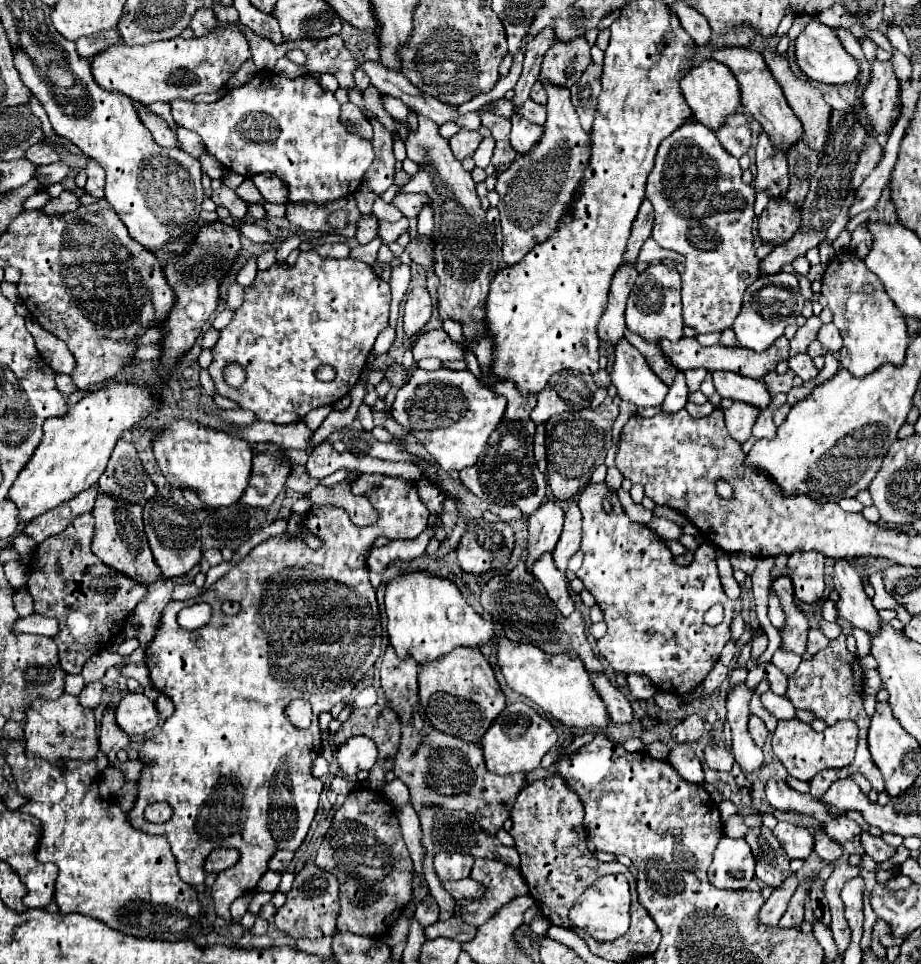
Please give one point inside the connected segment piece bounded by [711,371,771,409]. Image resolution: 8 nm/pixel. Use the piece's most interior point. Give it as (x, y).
(732, 385)

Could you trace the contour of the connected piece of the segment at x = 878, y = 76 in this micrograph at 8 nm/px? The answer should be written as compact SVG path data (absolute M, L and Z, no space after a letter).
M871 61L871 79L865 85L863 101L877 133L885 135L891 129L899 101L899 81L893 73L891 61Z

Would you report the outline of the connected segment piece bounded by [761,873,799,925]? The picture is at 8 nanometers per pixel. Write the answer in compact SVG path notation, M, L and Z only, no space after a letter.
M791 873L791 875L783 881L781 887L773 889L771 897L769 897L769 899L765 901L765 905L761 907L761 923L765 923L765 925L777 925L777 923L779 923L779 919L781 919L781 915L785 913L787 903L789 903L789 899L793 897L797 885L799 885L799 881L797 881L795 873Z

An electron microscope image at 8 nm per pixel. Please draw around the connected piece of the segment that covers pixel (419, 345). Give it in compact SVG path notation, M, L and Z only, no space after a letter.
M443 329L425 331L413 343L415 361L421 361L425 357L437 357L441 361L463 361L465 353L465 345L451 341L451 337Z

